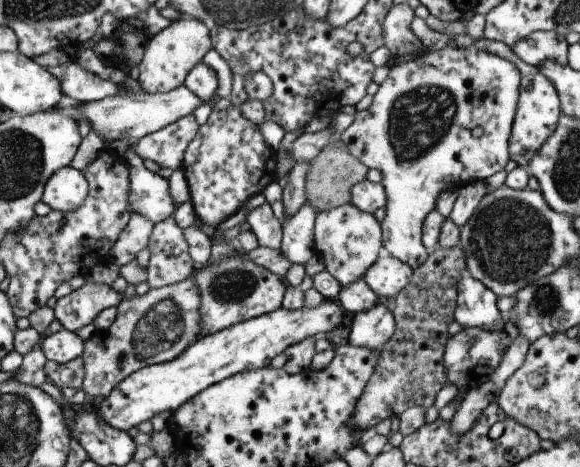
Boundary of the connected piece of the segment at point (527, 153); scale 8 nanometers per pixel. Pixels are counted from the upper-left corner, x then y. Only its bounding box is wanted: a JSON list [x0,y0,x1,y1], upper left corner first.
[472,37,561,168]

